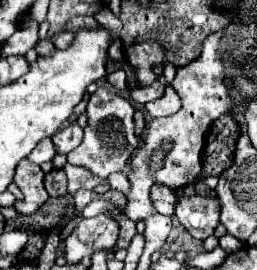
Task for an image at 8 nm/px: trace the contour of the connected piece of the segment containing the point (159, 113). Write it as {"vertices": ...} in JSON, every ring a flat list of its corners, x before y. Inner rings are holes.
{"vertices":[[166,85,166,91,160,99,152,101,146,105,146,111,150,117,166,117,166,115,172,115,176,111,180,111,180,99,178,99,178,93,174,93,172,85]]}

